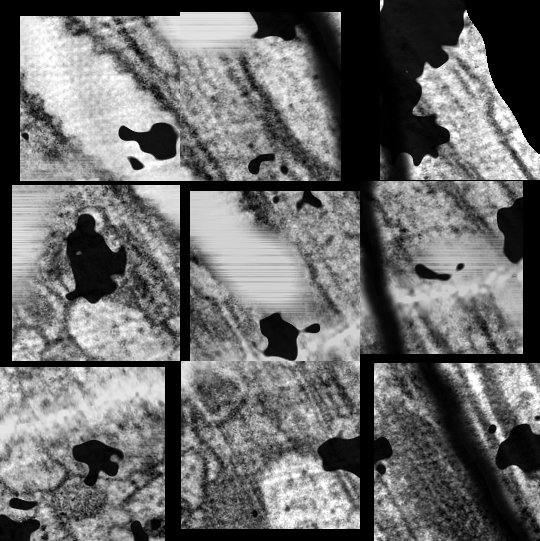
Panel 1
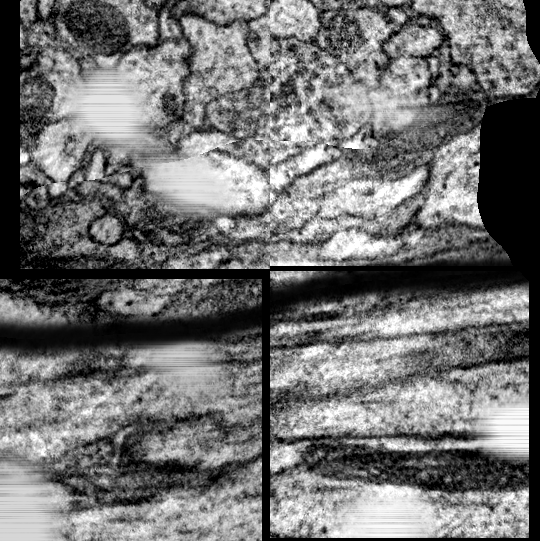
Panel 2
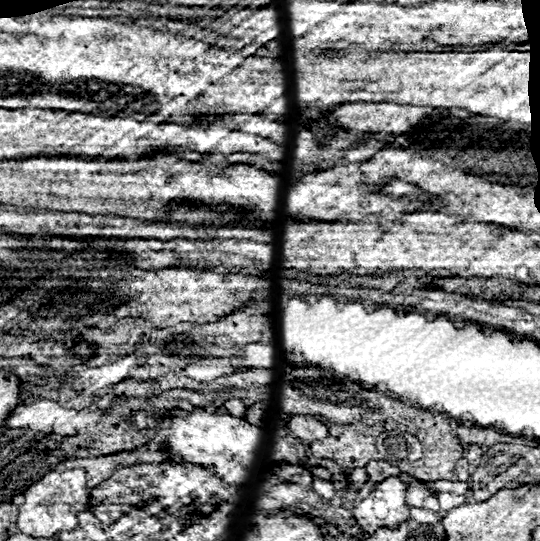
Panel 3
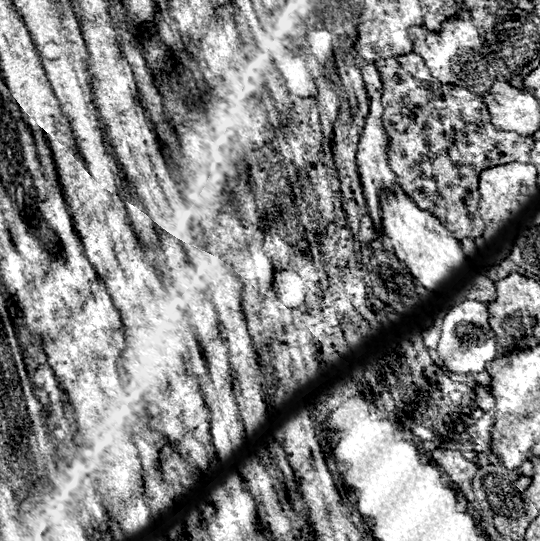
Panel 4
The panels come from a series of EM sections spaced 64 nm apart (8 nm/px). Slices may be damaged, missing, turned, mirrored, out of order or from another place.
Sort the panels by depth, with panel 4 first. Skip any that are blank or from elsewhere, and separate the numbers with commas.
4, 2, 3, 1

